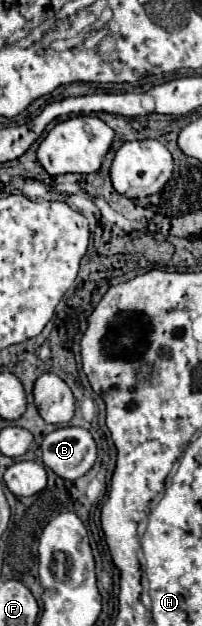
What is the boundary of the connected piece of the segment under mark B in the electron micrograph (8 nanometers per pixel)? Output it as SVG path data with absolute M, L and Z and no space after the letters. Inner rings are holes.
M63 426L49 432L41 442L41 452L45 466L65 480L83 476L97 458L91 432L77 426Z

